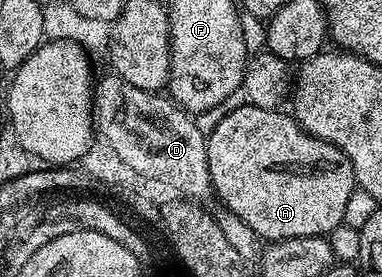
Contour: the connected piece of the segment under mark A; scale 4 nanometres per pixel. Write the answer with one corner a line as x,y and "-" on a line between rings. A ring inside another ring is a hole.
245,105
230,111
217,128
206,135
206,142
214,197
240,217
259,238
313,238
340,229
345,204
357,188
353,168
337,147
302,130
290,113

